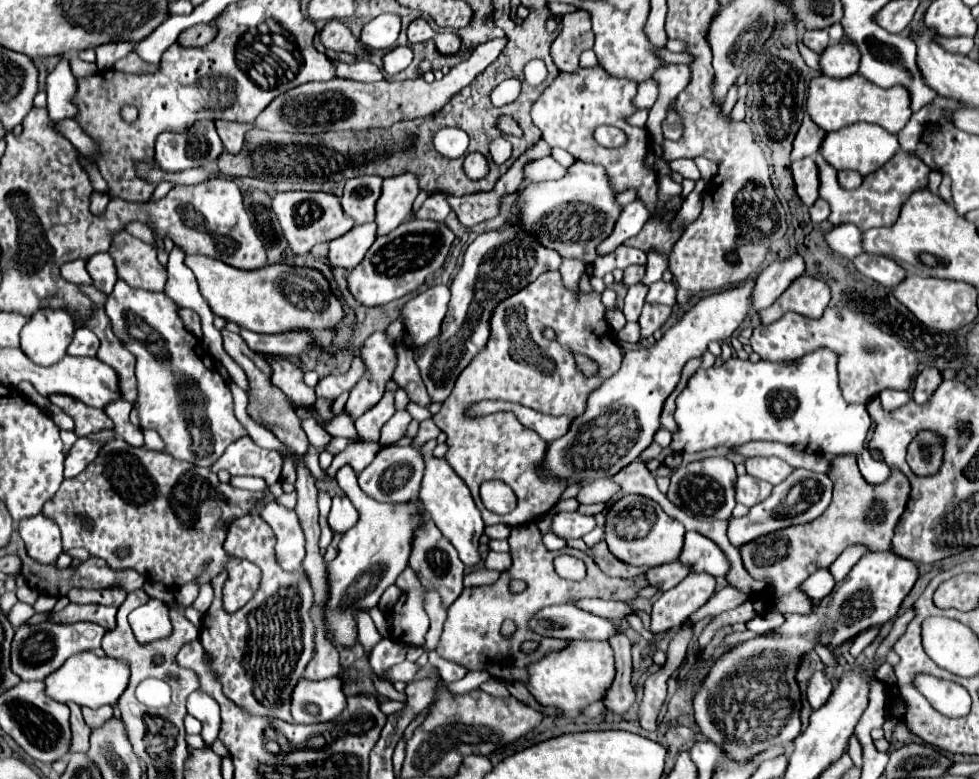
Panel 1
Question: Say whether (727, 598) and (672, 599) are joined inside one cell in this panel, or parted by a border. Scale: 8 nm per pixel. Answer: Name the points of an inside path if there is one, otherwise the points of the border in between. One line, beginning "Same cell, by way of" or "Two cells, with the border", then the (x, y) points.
Two cells, with the border (681, 626), (686, 619), (691, 617), (693, 612), (704, 606), (714, 593)

